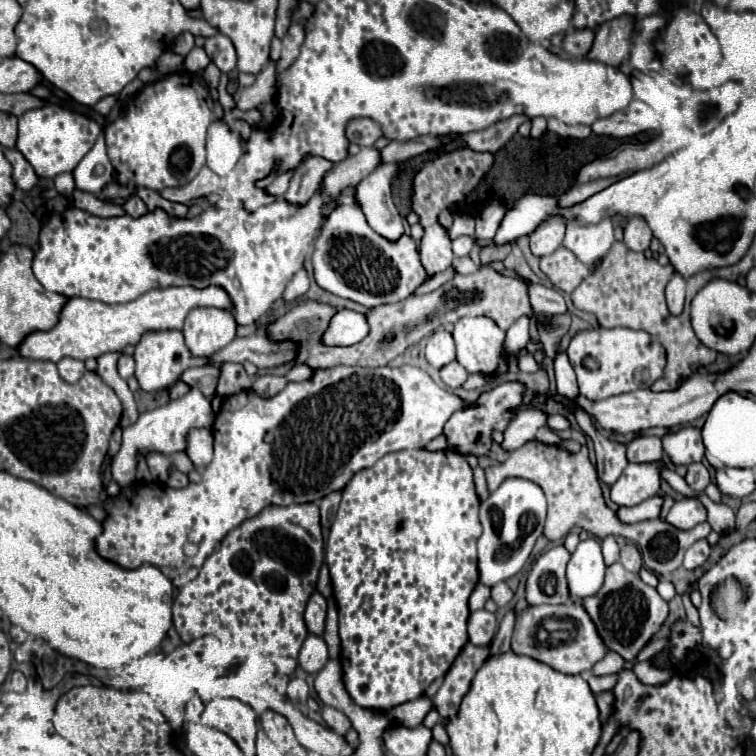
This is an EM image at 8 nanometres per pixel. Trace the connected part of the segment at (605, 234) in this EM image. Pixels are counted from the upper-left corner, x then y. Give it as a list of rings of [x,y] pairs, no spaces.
[[[604,217],[596,225],[584,225],[576,219],[568,221],[564,247],[568,247],[580,261],[594,267],[614,243],[614,225],[610,217]]]

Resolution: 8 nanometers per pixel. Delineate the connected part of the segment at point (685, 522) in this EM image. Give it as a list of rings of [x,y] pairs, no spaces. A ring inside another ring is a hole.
[[[682,499],[676,501],[668,511],[666,521],[676,525],[678,529],[692,529],[698,523],[706,521],[706,507],[698,499]]]

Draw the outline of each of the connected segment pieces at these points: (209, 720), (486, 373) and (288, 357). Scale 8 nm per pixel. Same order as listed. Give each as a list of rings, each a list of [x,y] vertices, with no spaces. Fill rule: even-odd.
[[[212,699],[206,703],[200,723],[226,733],[246,755],[254,755],[258,717],[256,711],[240,699]]]
[[[462,317],[456,325],[454,325],[454,341],[456,341],[456,361],[468,371],[468,373],[478,373],[482,377],[498,377],[504,375],[510,367],[510,357],[504,355],[502,347],[504,347],[504,339],[506,339],[506,331],[502,331],[490,317]]]
[[[264,333],[250,335],[250,337],[236,337],[224,349],[212,353],[208,357],[208,365],[220,369],[224,363],[244,363],[250,361],[256,367],[274,367],[292,363],[296,355],[296,347],[290,341],[272,343],[266,339]]]

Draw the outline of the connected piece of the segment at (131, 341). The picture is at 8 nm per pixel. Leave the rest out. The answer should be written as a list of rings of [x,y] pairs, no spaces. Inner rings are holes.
[[[166,287],[152,289],[140,295],[136,301],[124,305],[108,305],[84,297],[72,297],[66,301],[58,315],[58,323],[48,331],[34,331],[18,343],[18,355],[30,361],[52,361],[58,363],[64,357],[86,361],[100,357],[108,351],[120,351],[126,345],[136,345],[146,331],[182,329],[184,317],[194,307],[220,307],[232,309],[224,289],[192,289],[192,287]]]

